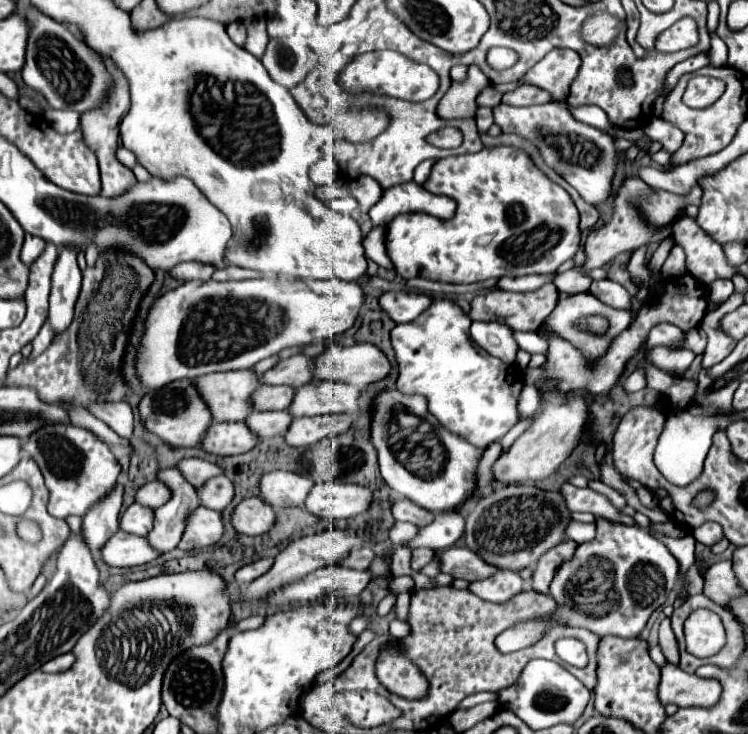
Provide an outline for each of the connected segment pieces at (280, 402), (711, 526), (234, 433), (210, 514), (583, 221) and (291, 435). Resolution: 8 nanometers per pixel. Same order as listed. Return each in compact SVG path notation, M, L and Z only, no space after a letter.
M260 385L256 389L256 395L252 395L252 409L254 411L278 411L288 409L292 403L294 389L292 387L272 387L272 385Z
M704 523L704 525L696 527L692 531L692 535L694 535L694 539L698 543L708 545L708 547L714 545L714 543L718 543L720 539L724 539L724 531L722 531L722 527L718 523Z
M212 420L212 427L200 443L200 449L212 455L240 455L256 445L258 437L244 425L244 422L218 422Z
M198 507L196 511L192 511L184 527L184 535L178 543L178 549L190 551L190 549L202 549L202 547L214 545L220 539L222 531L224 531L224 525L222 525L220 513L206 507Z
M582 197L574 199L578 211L580 211L580 229L586 231L586 229L592 229L596 227L596 223L600 221L600 211L596 207L592 207L590 203L586 203Z
M316 415L316 417L298 417L292 421L292 427L284 433L284 441L290 447L306 447L322 441L328 435L344 433L352 425L350 415Z

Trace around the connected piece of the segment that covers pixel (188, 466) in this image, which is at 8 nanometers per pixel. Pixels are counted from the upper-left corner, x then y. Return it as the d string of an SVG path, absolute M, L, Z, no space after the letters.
M182 459L180 463L176 463L176 469L180 473L184 473L184 479L188 483L192 483L194 487L200 487L206 479L214 477L214 475L222 475L222 469L206 459Z

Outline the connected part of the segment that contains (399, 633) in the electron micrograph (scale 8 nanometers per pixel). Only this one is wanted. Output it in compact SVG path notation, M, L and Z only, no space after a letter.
M395 619L390 624L389 632L393 638L401 640L410 634L411 629L408 623L404 623Z

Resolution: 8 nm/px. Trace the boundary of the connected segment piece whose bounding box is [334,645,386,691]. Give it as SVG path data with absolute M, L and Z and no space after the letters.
M366 645L364 651L352 661L352 665L336 677L334 685L336 691L344 691L344 689L368 689L368 691L386 691L376 675L374 675L374 661L378 657L382 647L376 645Z

